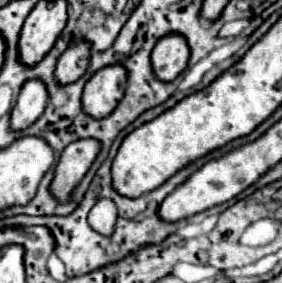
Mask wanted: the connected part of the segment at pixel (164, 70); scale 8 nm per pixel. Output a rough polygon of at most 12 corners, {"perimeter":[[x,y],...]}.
{"perimeter":[[180,34],[164,36],[152,50],[152,70],[172,82],[188,64]]}

